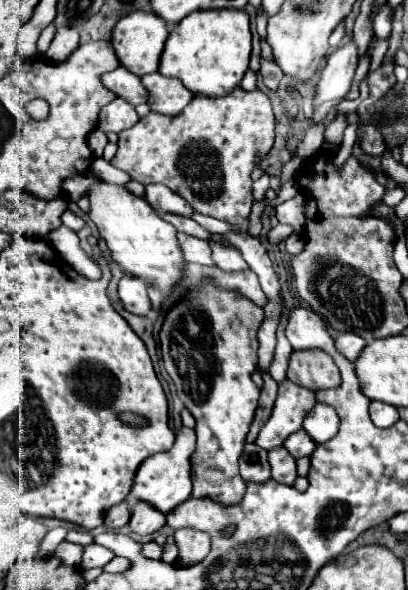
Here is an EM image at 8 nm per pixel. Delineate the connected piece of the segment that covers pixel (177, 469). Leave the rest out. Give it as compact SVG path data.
M182 428L176 434L176 442L174 442L174 446L168 452L154 454L154 456L146 458L146 462L142 462L140 470L134 474L134 484L132 484L132 490L130 490L128 498L144 500L150 506L154 506L156 510L160 510L162 514L168 514L170 510L174 510L176 506L186 502L190 498L190 492L192 492L190 456L194 452L194 446L196 446L194 430Z

